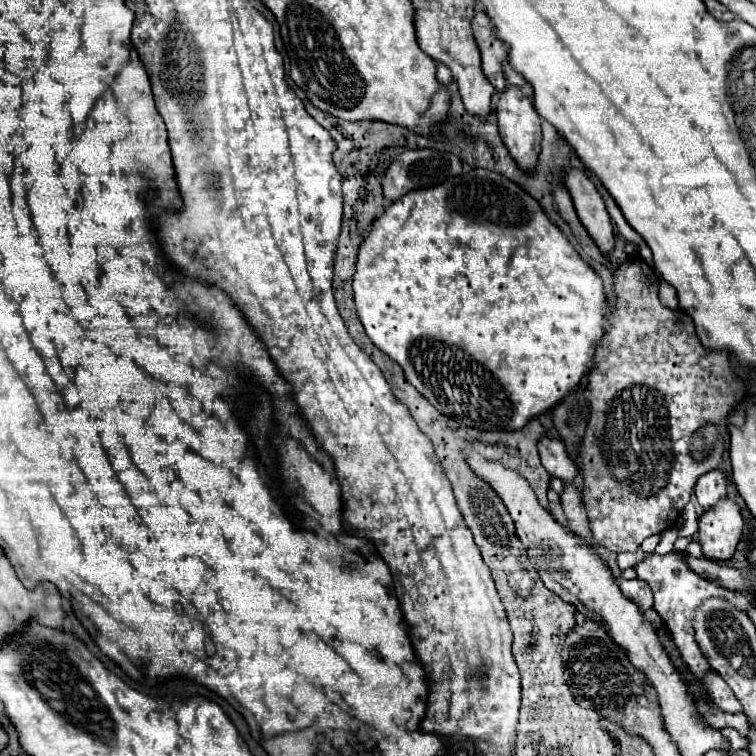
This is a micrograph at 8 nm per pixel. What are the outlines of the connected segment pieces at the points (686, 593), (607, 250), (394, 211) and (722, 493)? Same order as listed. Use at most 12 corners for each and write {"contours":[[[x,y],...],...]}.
{"contours":[[[681,552],[649,554],[635,566],[655,596],[683,662],[703,678],[709,662],[693,638],[693,612],[721,596],[749,598],[691,572]],[[577,168],[563,180],[601,254],[615,248],[611,218],[595,184]],[[483,168],[359,246],[371,342],[441,414],[521,430],[607,298]],[[719,470],[699,476],[695,496],[701,508],[713,508],[727,496]]]}

